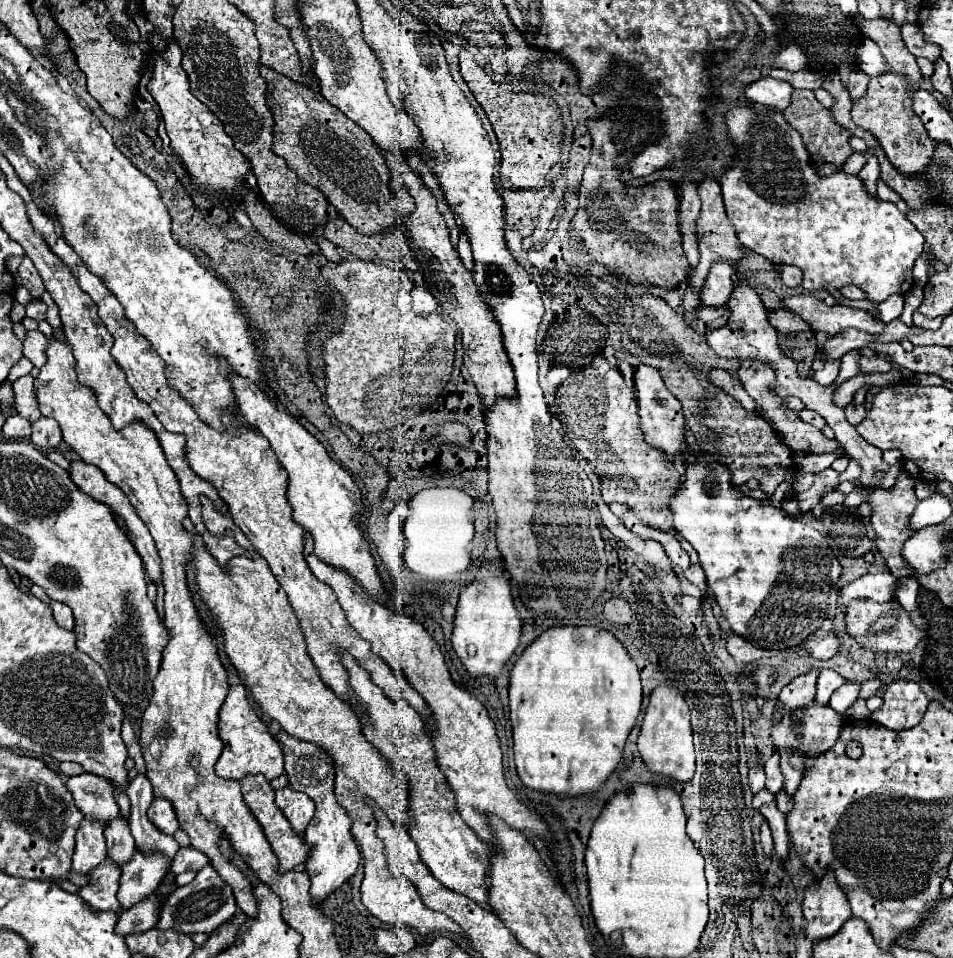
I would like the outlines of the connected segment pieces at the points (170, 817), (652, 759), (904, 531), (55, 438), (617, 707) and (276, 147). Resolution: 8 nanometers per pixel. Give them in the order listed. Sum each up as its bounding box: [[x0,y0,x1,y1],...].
[[147,798,179,834],[637,686,695,782],[865,472,919,578],[31,416,61,450],[509,626,639,796],[259,66,415,234]]

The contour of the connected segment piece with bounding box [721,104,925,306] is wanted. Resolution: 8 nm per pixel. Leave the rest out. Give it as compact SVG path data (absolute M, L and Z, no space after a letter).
M753 104L751 108L747 106L737 106L733 108L729 114L727 114L727 130L729 130L729 136L731 140L737 144L737 158L733 162L733 168L729 168L723 178L721 178L721 188L723 188L723 200L725 200L725 210L727 210L727 216L729 220L733 222L735 226L735 232L737 232L737 238L741 240L741 244L761 256L765 256L767 260L771 260L773 264L795 264L803 270L803 288L805 290L819 290L819 288L825 288L825 286L833 286L833 288L839 288L839 286L845 286L845 284L855 284L859 286L865 294L867 294L867 300L871 300L875 306L879 302L883 302L887 296L891 294L907 294L913 286L913 274L911 274L911 268L913 268L913 262L921 256L923 252L923 236L921 232L907 220L907 216L903 212L899 212L899 208L891 202L883 202L879 200L877 196L869 196L863 188L863 182L857 178L857 176L851 176L851 174L831 174L831 176L819 176L809 160L809 152L805 150L803 146L803 140L801 140L801 134L797 134L783 118L781 112L775 112L775 110L769 110L769 108L759 108L757 104Z

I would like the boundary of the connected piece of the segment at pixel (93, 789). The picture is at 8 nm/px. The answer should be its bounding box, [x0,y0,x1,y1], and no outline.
[67,772,119,824]

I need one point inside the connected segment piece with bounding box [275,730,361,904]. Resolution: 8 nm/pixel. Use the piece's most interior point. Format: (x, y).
(334, 857)

